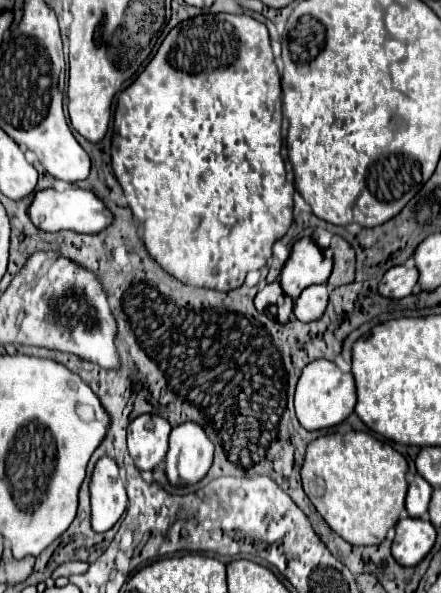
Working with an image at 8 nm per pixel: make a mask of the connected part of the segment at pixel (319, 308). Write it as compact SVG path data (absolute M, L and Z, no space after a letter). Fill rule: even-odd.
M327 284L321 286L309 286L301 292L301 296L295 300L295 318L301 322L313 322L317 320L327 306L327 298L329 298L329 288Z

